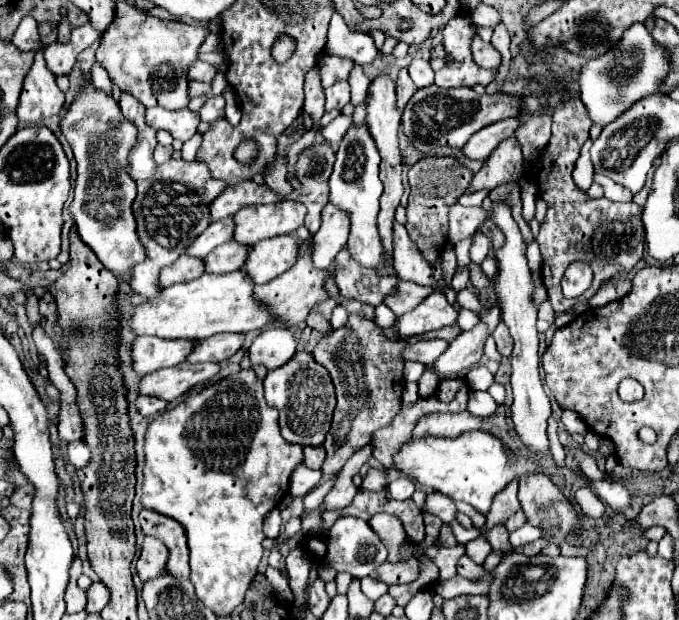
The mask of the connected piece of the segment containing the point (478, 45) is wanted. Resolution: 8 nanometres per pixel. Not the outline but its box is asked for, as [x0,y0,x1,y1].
[472,36,500,68]

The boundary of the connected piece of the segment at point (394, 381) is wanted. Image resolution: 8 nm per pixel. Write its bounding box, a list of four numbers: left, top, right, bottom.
[312,314,404,475]

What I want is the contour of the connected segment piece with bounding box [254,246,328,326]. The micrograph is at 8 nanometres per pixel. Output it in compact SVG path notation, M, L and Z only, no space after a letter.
M310 246L310 250L306 252L306 256L302 256L302 258L296 262L296 266L292 266L288 272L284 272L282 276L278 276L278 278L274 278L274 280L262 284L262 286L254 286L254 296L256 296L256 300L258 300L260 304L264 304L268 310L272 310L274 316L276 316L278 320L286 322L288 326L296 326L296 324L304 322L306 316L308 316L308 312L310 312L316 304L320 304L322 300L328 298L328 294L326 294L326 290L324 290L324 278L326 278L328 272L316 270L314 264L312 264L312 256L310 256L310 254L312 254L312 246Z

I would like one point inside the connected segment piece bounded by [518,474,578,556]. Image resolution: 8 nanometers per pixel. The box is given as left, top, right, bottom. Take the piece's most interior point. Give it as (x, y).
(545, 506)

